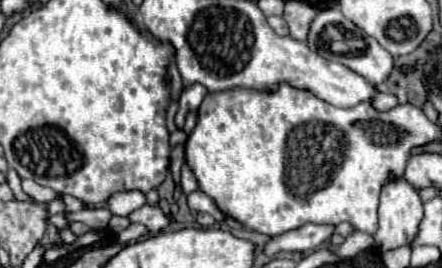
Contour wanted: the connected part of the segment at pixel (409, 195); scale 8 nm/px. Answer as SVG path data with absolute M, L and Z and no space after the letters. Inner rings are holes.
M404 179L388 183L380 195L378 217L380 227L374 235L378 249L388 251L404 245L410 247L412 239L416 239L420 219L424 217L416 189Z

